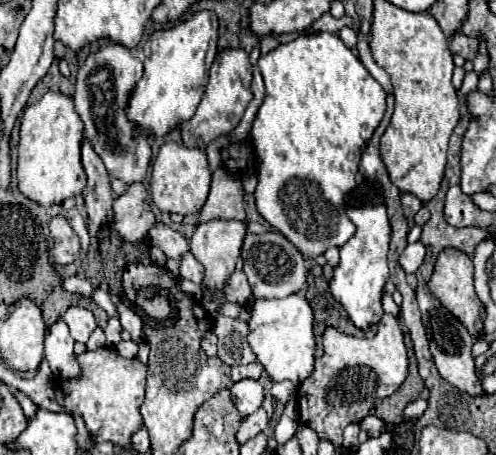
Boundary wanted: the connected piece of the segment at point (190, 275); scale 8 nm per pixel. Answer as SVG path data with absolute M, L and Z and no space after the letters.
M192 252L184 254L184 258L180 258L180 276L200 284L204 278L204 266L200 266L200 262L192 256Z

